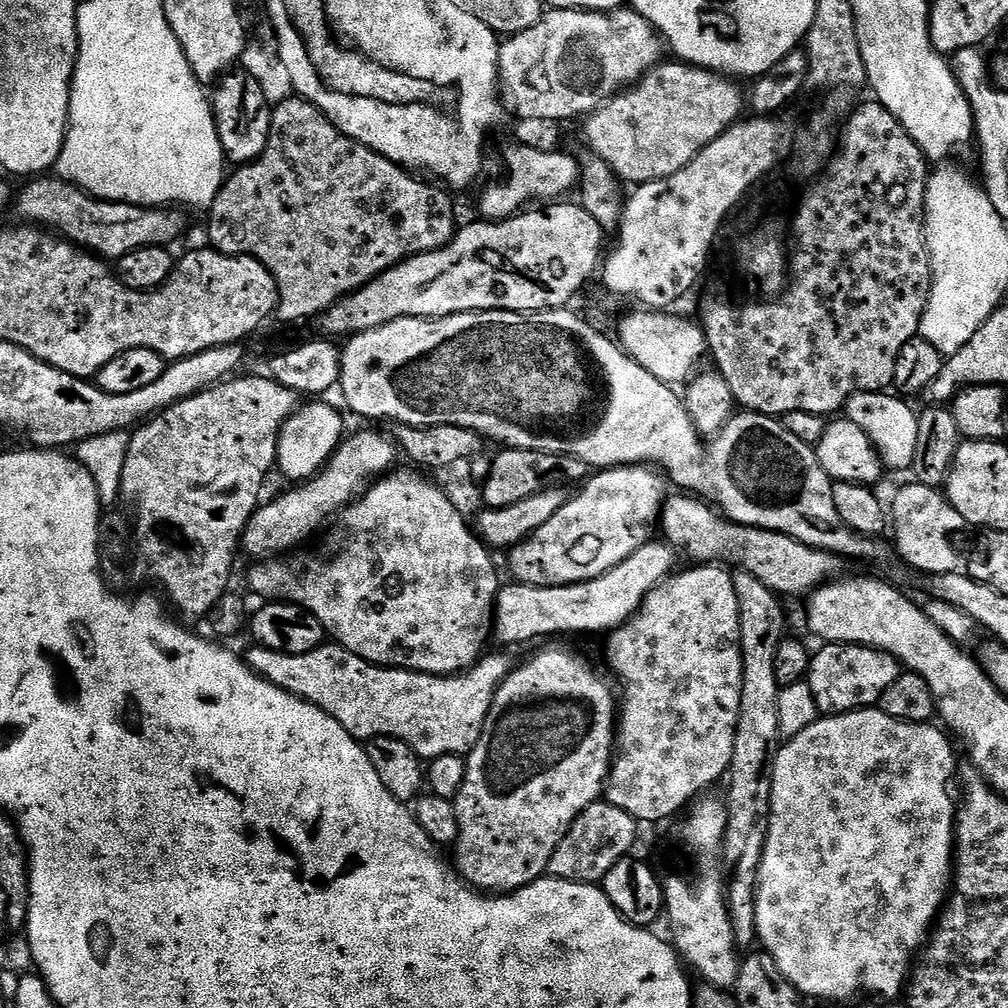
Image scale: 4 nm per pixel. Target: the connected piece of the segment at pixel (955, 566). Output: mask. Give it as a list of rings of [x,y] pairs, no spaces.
[[[909,482],[898,498],[900,506],[894,516],[894,546],[899,556],[901,554],[908,565],[923,575],[959,571],[964,564],[962,546],[968,540],[964,534],[968,525],[947,497],[939,489]]]

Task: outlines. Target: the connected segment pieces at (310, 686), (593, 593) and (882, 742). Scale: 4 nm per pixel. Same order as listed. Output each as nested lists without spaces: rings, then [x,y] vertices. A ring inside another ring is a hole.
[[[325,642],[306,654],[282,654],[252,646],[246,662],[262,679],[330,714],[330,718],[337,720],[355,740],[367,742],[379,736],[393,736],[409,744],[417,756],[428,762],[442,754],[464,756],[472,751],[484,732],[494,694],[514,667],[514,661],[508,656],[485,654],[472,667],[457,672],[455,676],[431,676],[429,672],[412,672],[408,668],[382,668],[358,658],[353,652],[347,652],[335,642]]]
[[[649,542],[638,546],[630,558],[618,562],[606,574],[598,574],[598,578],[583,580],[577,584],[562,586],[530,586],[519,582],[505,583],[496,596],[494,609],[494,636],[504,644],[528,644],[531,640],[540,640],[543,636],[568,636],[571,632],[604,632],[620,628],[640,609],[640,603],[647,598],[650,590],[654,590],[662,581],[677,571],[677,549],[667,542]]]
[[[869,706],[859,708],[857,712],[841,712],[817,718],[810,726],[806,726],[806,730],[781,743],[777,751],[776,760],[772,764],[770,824],[757,872],[756,939],[759,947],[768,952],[774,962],[778,962],[778,970],[782,970],[782,974],[796,987],[801,997],[852,1000],[859,992],[869,992],[872,996],[885,996],[892,1000],[899,992],[901,995],[905,991],[914,961],[930,939],[954,876],[958,804],[952,801],[952,775],[956,772],[956,756],[952,753],[951,742],[947,740],[949,737],[939,727],[932,727],[931,723],[907,724],[905,720],[890,718],[890,714],[881,712],[879,707]]]

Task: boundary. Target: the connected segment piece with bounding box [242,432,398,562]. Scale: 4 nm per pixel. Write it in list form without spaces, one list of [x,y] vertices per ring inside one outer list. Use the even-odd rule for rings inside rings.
[[[356,432],[344,445],[337,447],[333,451],[328,463],[323,469],[316,473],[310,480],[297,483],[293,492],[284,492],[281,496],[276,496],[272,501],[261,503],[252,517],[248,519],[248,524],[244,528],[242,537],[243,555],[253,556],[253,561],[270,560],[283,557],[291,548],[296,548],[299,544],[304,544],[328,519],[339,517],[340,513],[352,503],[353,500],[360,499],[361,495],[372,487],[373,483],[381,476],[393,471],[397,467],[396,456],[398,448],[391,435],[383,436],[380,432]]]

